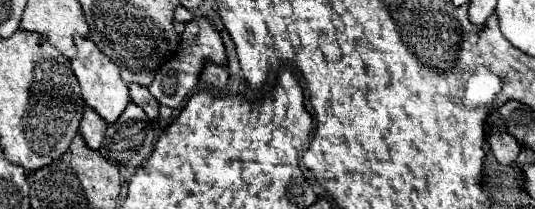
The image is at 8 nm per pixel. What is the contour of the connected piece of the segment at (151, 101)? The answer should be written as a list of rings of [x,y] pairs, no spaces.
[[[130,84],[130,100],[136,102],[146,114],[148,118],[158,118],[158,110],[160,110],[160,104],[156,102],[156,98],[148,92],[146,86],[138,86],[138,84]]]

